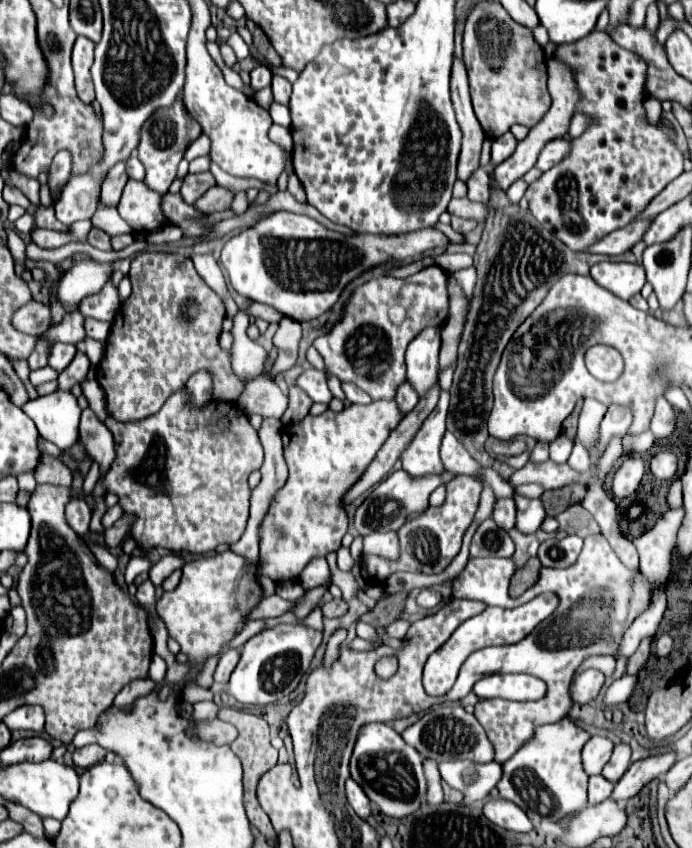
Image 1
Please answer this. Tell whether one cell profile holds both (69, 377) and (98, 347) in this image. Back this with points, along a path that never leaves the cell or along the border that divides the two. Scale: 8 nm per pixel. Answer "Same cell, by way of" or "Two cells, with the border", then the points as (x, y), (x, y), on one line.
Two cells, with the border (77, 351), (84, 352), (84, 354), (86, 354), (86, 356), (88, 356), (88, 358), (90, 359), (91, 365)

